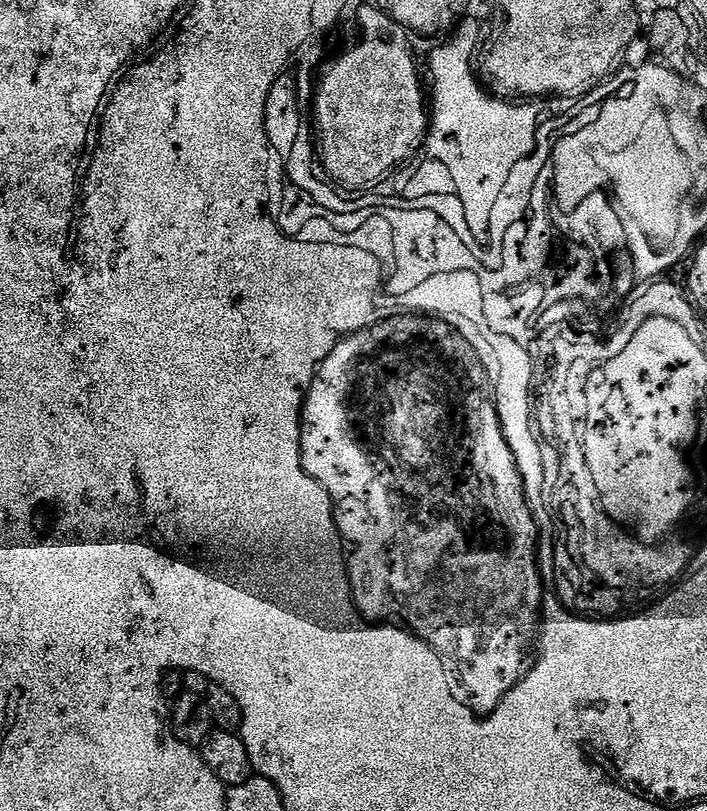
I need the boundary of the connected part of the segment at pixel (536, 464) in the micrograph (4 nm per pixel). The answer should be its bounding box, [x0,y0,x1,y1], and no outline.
[482,350,547,488]

